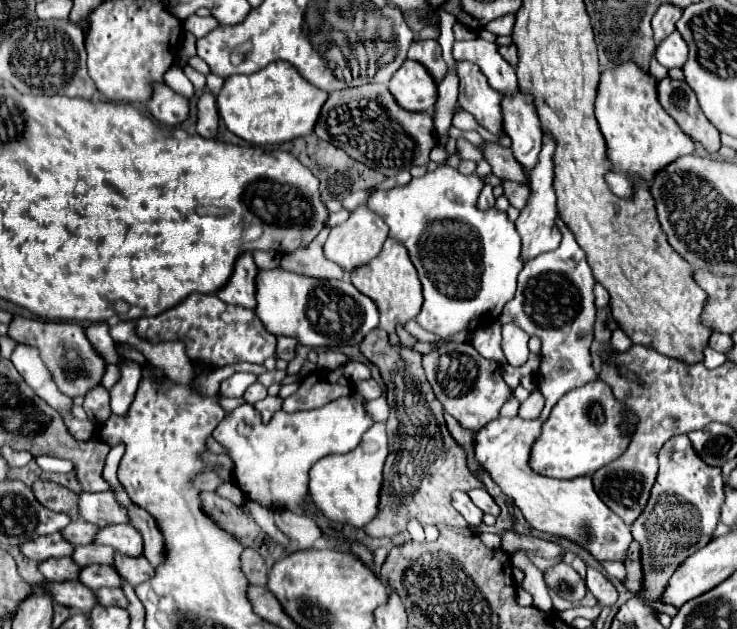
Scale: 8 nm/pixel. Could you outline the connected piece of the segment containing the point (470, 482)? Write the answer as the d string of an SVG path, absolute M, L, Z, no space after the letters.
M376 327L360 343L360 353L372 361L384 379L386 399L390 405L390 419L386 421L386 433L390 441L390 453L384 465L384 483L380 491L380 511L364 527L368 537L394 537L406 531L410 519L418 519L426 525L466 527L462 515L452 507L452 491L470 491L484 487L484 483L468 469L466 451L450 435L444 409L434 397L432 387L422 369L422 355L410 347L392 345L388 333Z

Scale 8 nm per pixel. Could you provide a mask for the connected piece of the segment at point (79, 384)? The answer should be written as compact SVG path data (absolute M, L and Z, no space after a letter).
M16 315L8 325L8 337L16 343L36 347L46 369L52 375L52 381L58 385L58 391L68 397L86 397L88 391L102 383L106 361L104 357L92 347L84 329L78 323L70 321L40 321L40 319L26 319Z

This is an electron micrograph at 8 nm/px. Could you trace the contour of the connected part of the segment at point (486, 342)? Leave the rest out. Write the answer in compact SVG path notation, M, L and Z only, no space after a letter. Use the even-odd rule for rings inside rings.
M498 321L492 323L492 325L486 325L486 327L476 329L476 333L472 335L470 343L484 357L494 359L494 361L500 361L502 365L506 363L506 359L502 355L502 349L500 349L500 323Z

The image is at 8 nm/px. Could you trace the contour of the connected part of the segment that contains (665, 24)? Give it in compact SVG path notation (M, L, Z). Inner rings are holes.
M664 3L660 5L660 9L656 11L656 17L652 19L652 29L654 29L654 37L656 37L656 43L664 37L668 37L676 27L676 21L682 17L682 7L678 5L670 5L670 3Z

